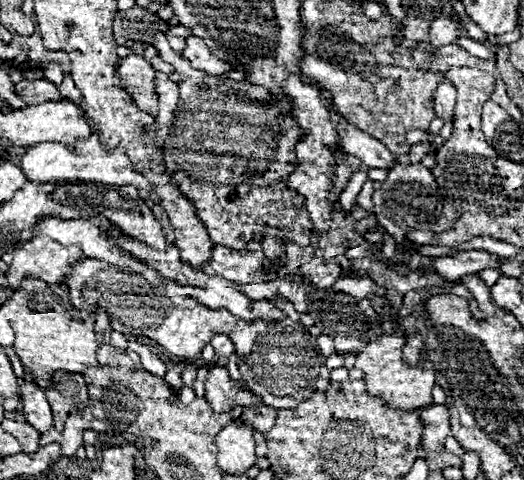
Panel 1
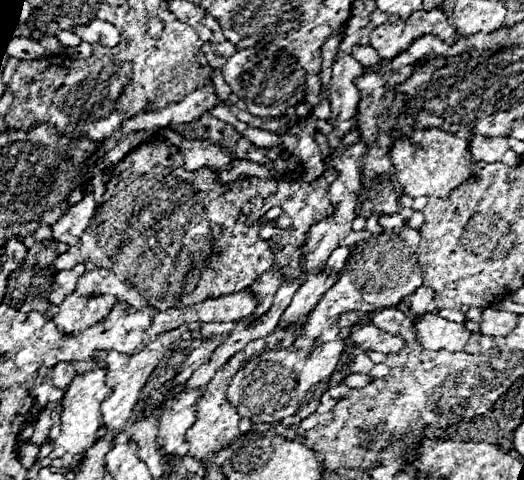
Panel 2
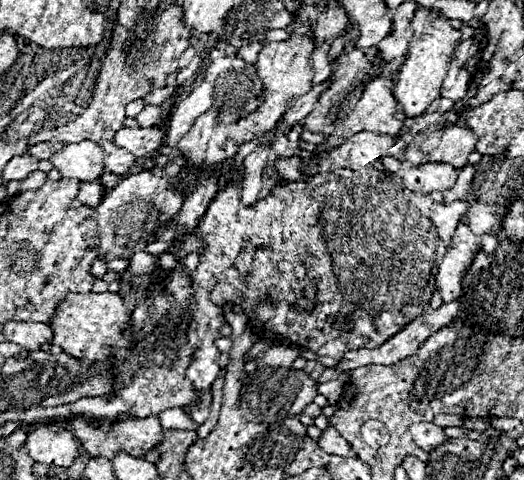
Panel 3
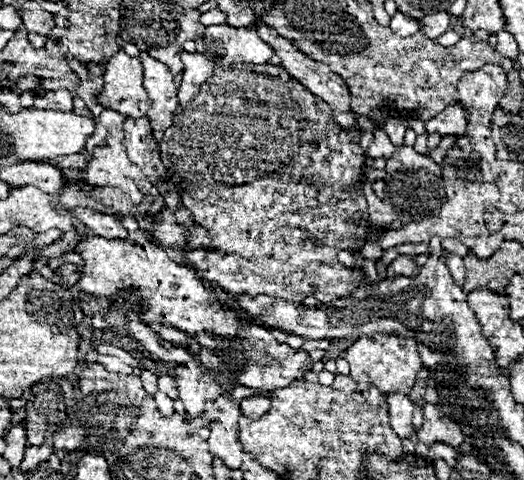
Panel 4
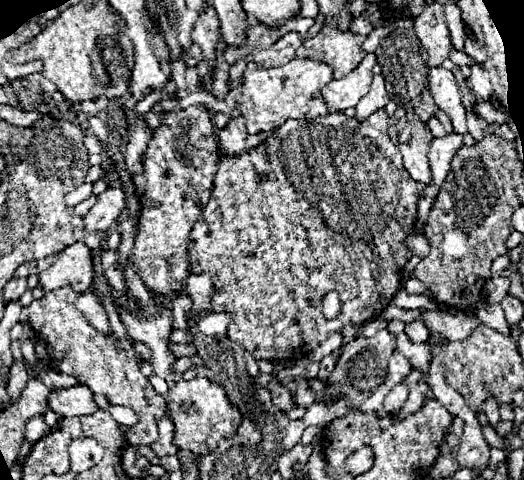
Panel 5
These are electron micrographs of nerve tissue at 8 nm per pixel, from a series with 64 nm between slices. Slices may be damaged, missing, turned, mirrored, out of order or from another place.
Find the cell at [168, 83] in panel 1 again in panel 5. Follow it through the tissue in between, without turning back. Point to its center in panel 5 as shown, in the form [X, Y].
[343, 94]

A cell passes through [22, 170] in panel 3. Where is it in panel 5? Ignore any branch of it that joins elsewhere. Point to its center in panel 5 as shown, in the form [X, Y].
[14, 289]

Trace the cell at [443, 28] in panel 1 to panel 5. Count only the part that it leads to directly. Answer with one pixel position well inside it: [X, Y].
[512, 308]

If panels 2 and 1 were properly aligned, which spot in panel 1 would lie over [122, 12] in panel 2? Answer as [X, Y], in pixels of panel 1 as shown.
[423, 47]

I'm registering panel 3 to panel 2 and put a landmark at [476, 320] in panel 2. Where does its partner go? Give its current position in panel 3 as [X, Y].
[39, 176]

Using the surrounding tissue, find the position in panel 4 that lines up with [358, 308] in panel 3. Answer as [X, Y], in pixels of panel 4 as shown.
[299, 140]

